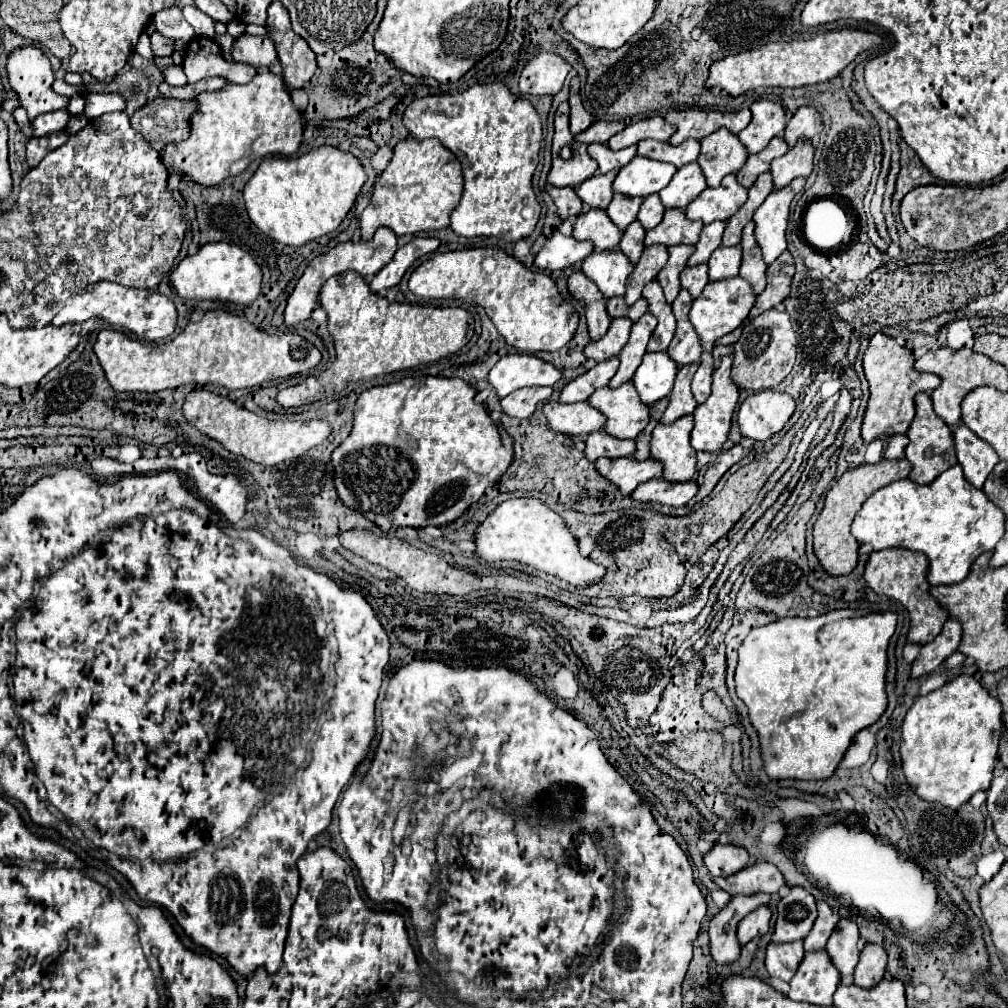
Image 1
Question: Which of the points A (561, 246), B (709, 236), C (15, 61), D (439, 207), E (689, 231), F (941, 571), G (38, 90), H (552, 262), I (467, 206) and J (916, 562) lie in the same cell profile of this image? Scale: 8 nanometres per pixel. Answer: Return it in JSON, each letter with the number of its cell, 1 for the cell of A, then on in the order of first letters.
{"A":1,"B":2,"C":3,"D":4,"E":5,"F":6,"G":3,"H":1,"I":7,"J":8}

